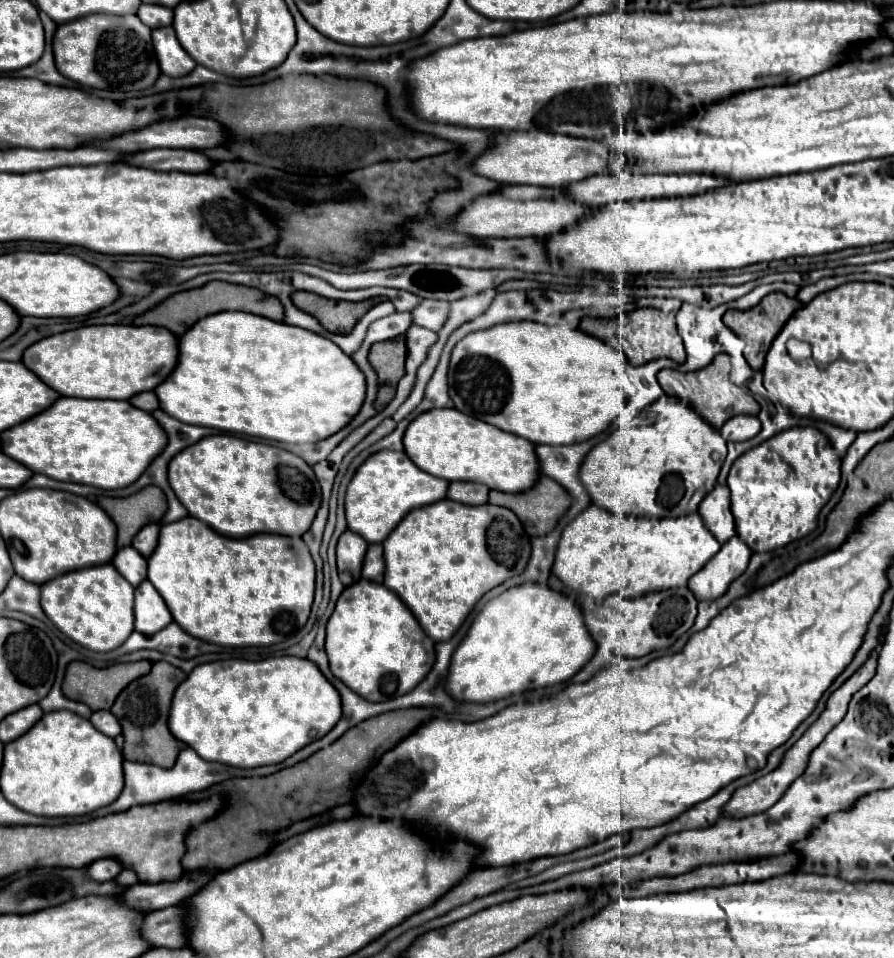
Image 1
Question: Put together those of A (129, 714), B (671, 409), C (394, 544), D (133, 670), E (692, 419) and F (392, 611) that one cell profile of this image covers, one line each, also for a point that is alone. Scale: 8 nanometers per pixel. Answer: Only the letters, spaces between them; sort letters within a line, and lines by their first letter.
A
B E
C
D
F

